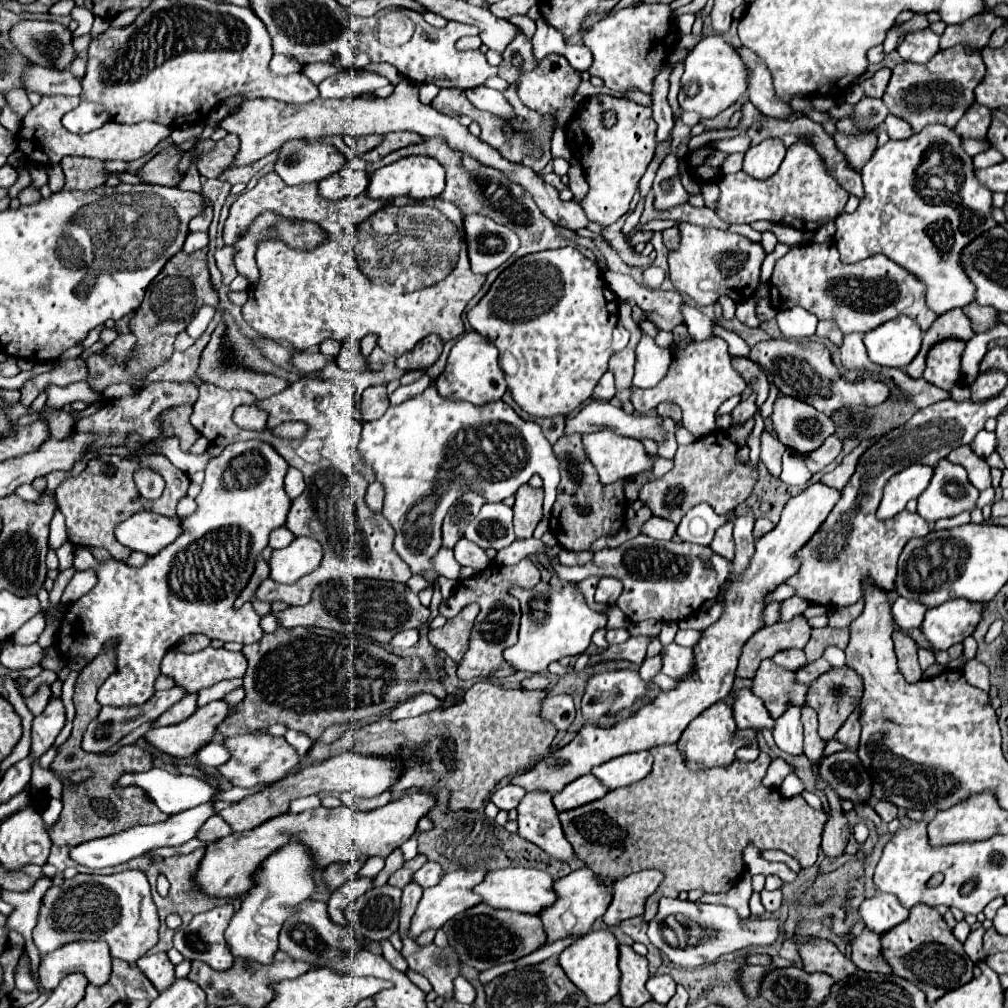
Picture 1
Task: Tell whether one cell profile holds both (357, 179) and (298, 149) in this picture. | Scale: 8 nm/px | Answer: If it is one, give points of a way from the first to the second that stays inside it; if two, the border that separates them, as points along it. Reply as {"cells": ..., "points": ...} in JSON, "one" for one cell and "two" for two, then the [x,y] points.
{"cells":"two","points":[[321,181],[325,178],[328,178],[329,176],[332,176],[333,174],[336,174],[337,172],[340,172],[341,170]]}

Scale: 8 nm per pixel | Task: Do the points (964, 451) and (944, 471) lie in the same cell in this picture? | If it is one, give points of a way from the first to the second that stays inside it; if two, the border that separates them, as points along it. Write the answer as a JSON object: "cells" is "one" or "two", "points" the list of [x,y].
{"cells":"two","points":[[945,459],[953,464],[963,466],[967,471],[969,482],[980,491]]}

